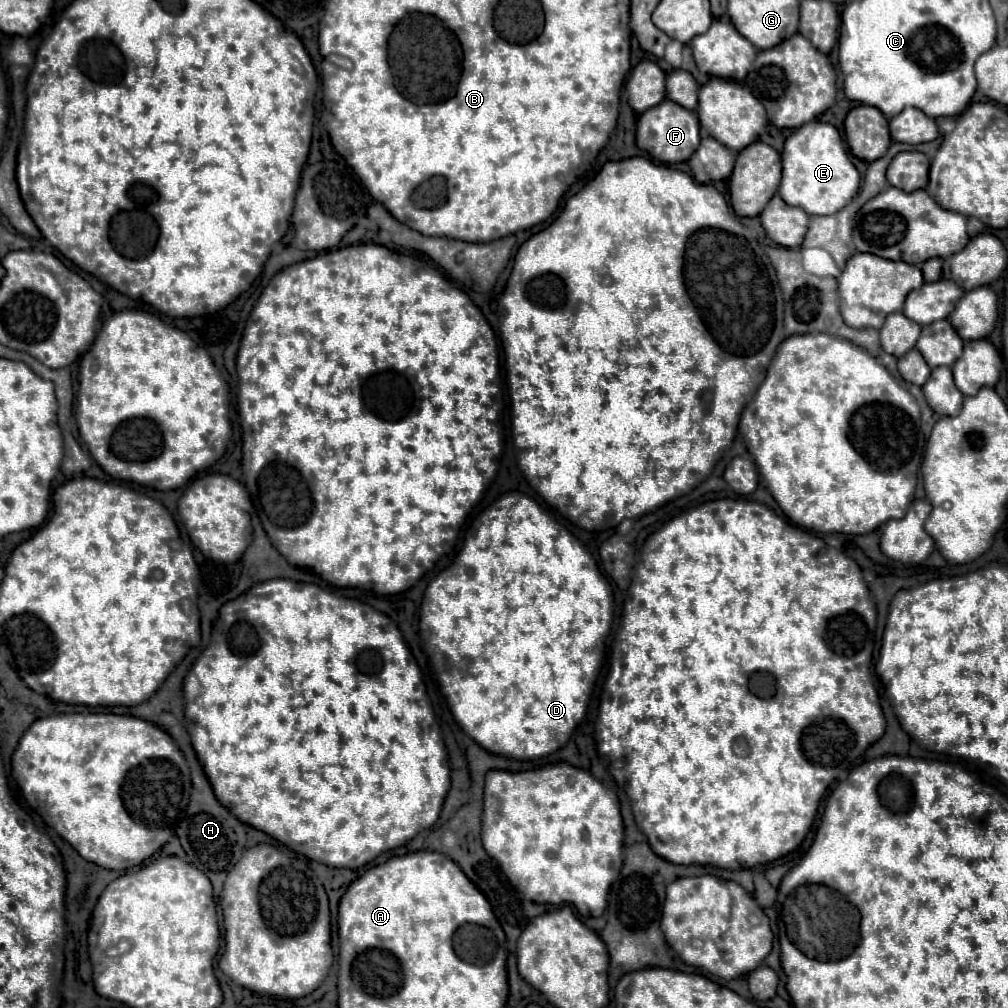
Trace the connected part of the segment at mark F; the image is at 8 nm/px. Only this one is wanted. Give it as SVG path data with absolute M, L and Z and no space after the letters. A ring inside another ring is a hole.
M665 99L663 103L647 109L639 115L637 121L637 147L647 151L653 159L661 163L683 163L691 157L695 147L699 145L699 119L693 111L687 111L675 101Z

